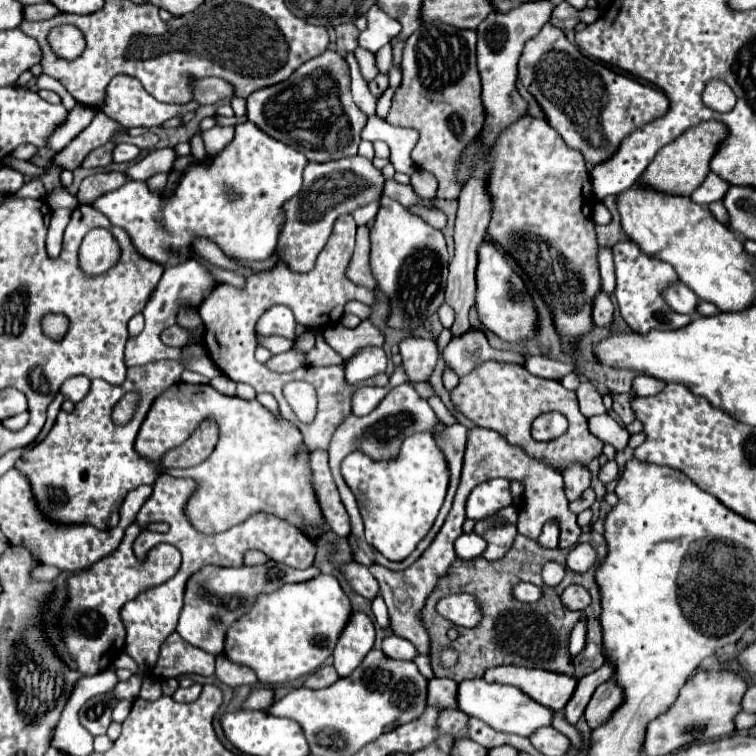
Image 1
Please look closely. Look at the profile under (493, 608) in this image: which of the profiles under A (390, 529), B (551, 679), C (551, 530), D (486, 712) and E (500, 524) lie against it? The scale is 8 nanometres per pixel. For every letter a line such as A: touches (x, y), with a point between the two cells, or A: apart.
A: apart
B: touches (559, 672)
C: touches (544, 546)
D: touches (469, 678)
E: touches (504, 554)

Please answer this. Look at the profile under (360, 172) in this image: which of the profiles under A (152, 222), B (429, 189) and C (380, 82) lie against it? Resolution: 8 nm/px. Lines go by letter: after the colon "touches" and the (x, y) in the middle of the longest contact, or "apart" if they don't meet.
A: touches (283, 204)
B: apart
C: apart

